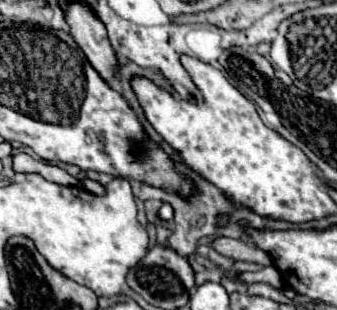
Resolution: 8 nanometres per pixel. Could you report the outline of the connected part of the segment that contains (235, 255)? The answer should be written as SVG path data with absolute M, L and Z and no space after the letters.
M218 237L212 247L224 255L230 257L234 261L246 261L259 264L263 267L273 264L271 256L265 251L250 246L244 241L236 241L236 239L228 239L228 237Z

